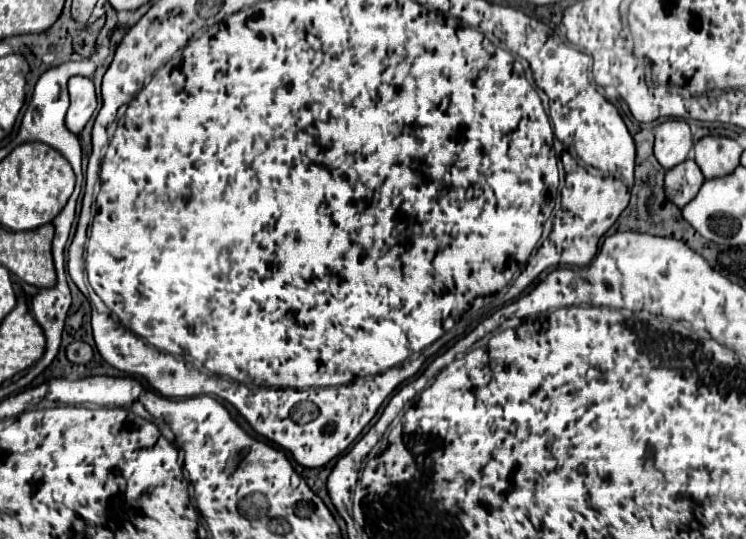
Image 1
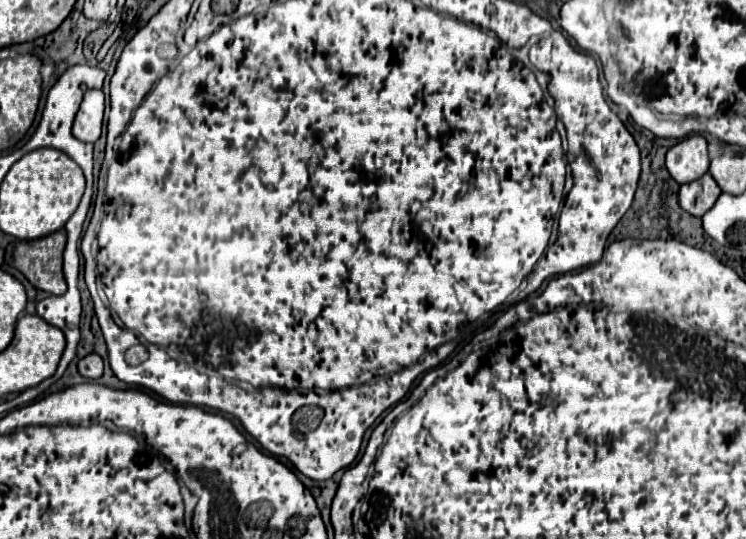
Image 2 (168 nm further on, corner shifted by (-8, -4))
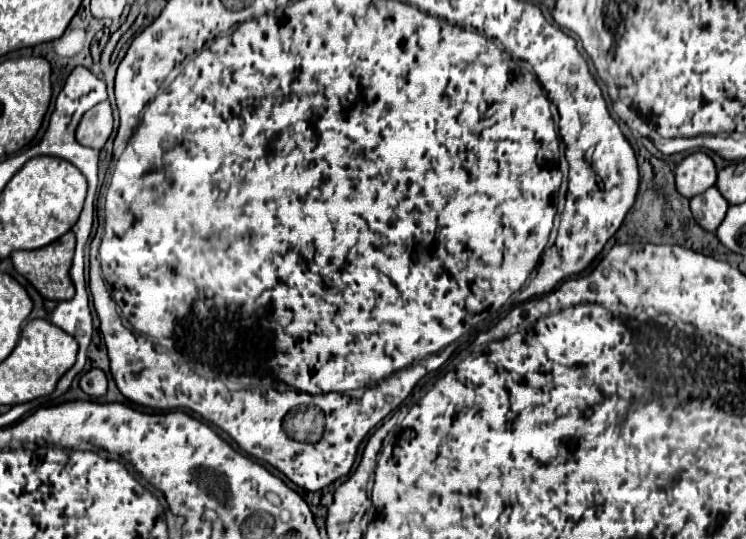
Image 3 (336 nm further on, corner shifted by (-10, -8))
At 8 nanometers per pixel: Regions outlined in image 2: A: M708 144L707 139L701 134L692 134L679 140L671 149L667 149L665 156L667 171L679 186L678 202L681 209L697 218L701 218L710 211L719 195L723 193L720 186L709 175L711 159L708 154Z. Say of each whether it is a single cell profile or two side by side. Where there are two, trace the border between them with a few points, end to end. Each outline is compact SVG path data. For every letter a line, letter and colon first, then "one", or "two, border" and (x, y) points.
A: two, border (708, 173), (706, 172), (698, 178), (679, 186)

